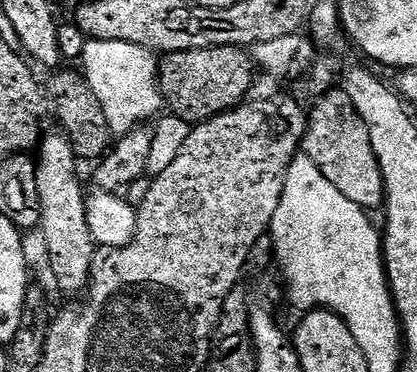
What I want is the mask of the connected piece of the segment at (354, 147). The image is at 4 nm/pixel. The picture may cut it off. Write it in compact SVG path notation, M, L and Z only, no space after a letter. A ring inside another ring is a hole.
M344 91L321 96L314 102L313 109L308 109L303 152L319 166L323 178L327 178L339 194L351 198L351 202L366 210L380 209L384 205L385 183L371 146L371 134L367 134L363 118L359 118L355 106L351 106L351 98L347 98Z

